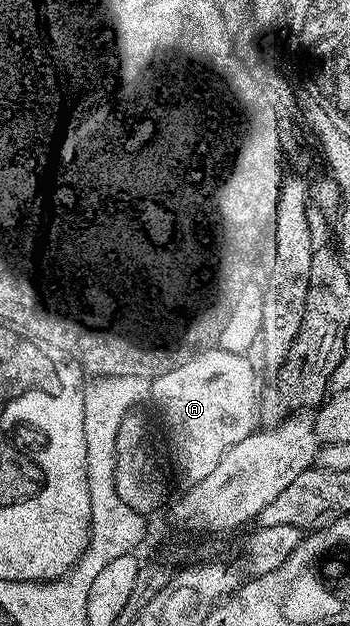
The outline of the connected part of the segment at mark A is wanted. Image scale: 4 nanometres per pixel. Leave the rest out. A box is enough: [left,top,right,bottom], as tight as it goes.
[151,349,261,484]

